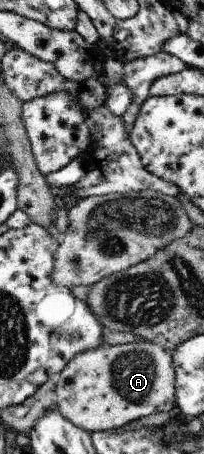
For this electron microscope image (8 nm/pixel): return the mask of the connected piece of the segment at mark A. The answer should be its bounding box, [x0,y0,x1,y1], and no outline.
[55,341,176,433]

